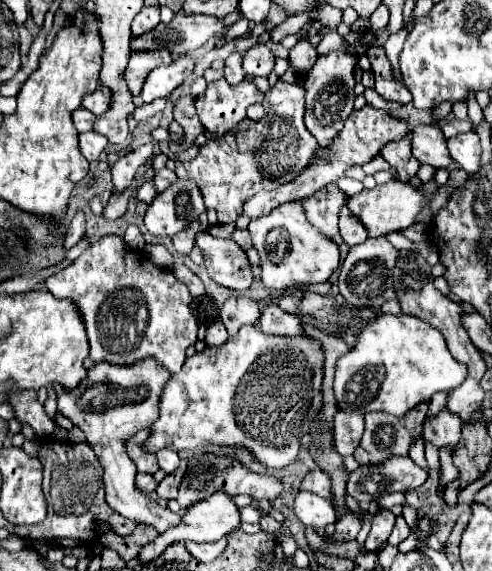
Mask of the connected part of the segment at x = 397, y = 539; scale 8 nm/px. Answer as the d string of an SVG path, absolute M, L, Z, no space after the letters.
M398 515L398 517L396 517L396 525L394 525L394 529L392 529L390 537L388 537L388 543L390 543L390 545L398 545L398 543L402 543L408 535L410 535L408 523L404 521L402 515Z

